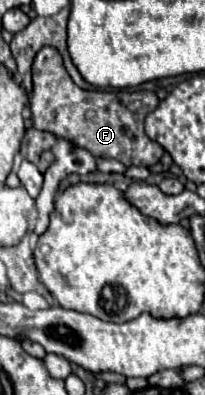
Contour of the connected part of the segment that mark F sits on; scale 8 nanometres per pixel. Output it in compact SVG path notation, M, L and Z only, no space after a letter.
M43 47L33 61L33 97L29 101L29 107L33 113L35 129L49 131L59 139L67 139L75 147L87 149L93 157L117 159L127 167L131 167L131 165L151 167L155 163L159 163L165 149L161 145L153 143L143 131L143 119L147 117L147 113L151 113L157 107L157 103L159 103L159 99L153 91L83 91L83 89L79 89L67 75L67 71L63 69L61 55L57 55L57 51L53 51L53 47Z

